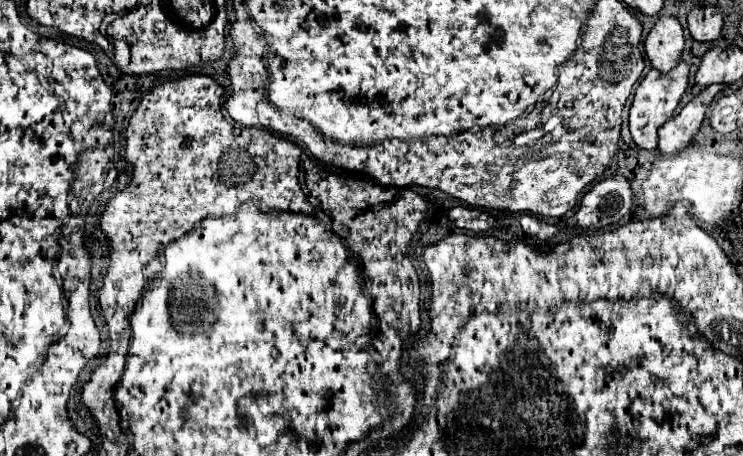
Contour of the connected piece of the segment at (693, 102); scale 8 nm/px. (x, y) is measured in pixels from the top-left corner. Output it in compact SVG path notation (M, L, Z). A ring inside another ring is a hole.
M711 84L711 86L703 88L695 98L691 98L685 104L685 108L677 116L667 120L667 124L663 124L663 128L659 128L659 150L665 154L671 154L671 152L677 152L677 150L689 146L705 118L705 110L709 108L715 94L719 94L723 88L725 88L725 84L721 84L721 86Z

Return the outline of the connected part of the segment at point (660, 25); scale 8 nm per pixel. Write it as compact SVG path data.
M659 16L645 38L645 52L653 68L667 72L677 64L683 50L683 28L677 16Z

